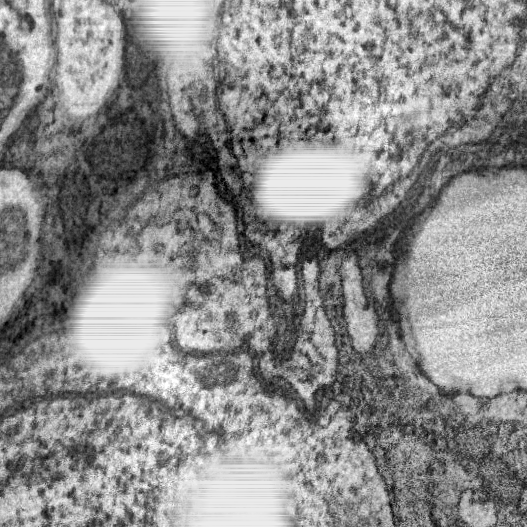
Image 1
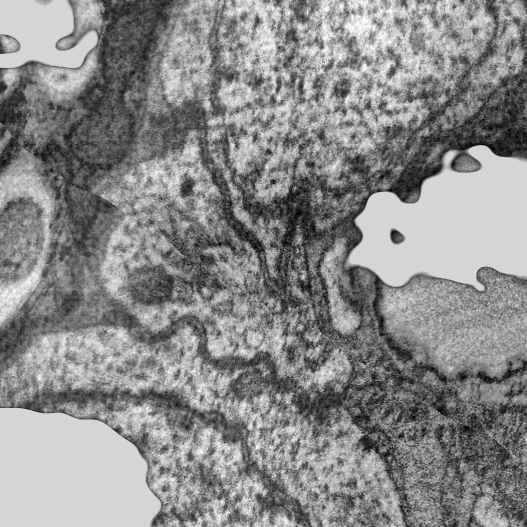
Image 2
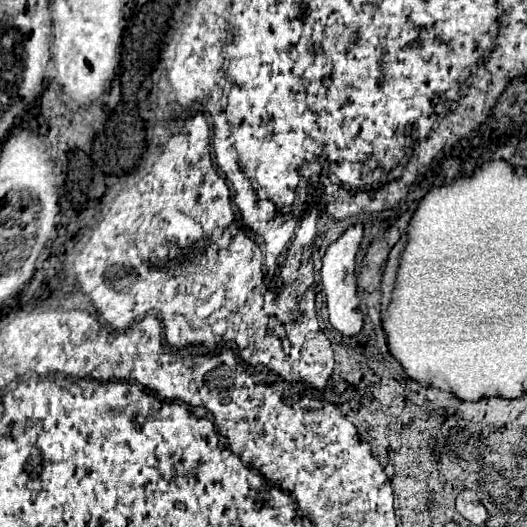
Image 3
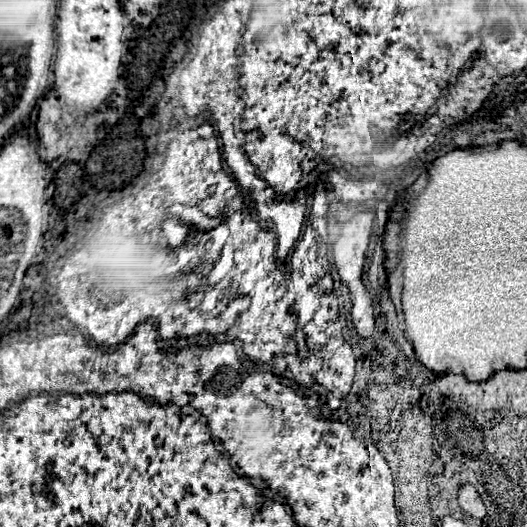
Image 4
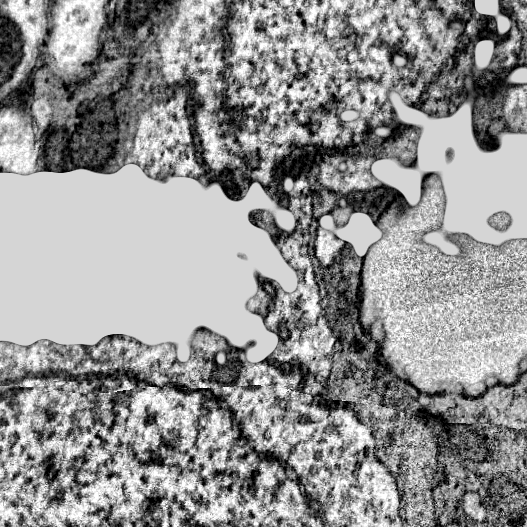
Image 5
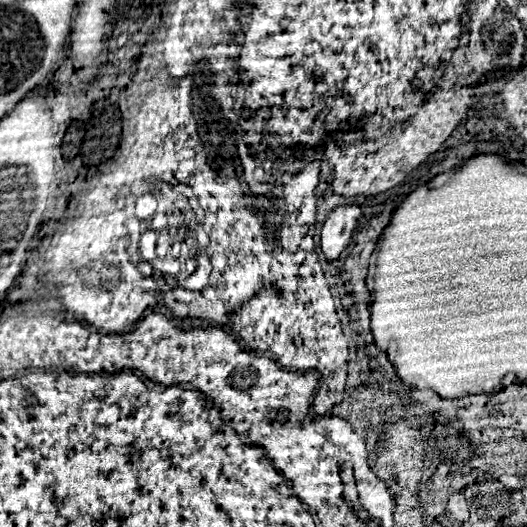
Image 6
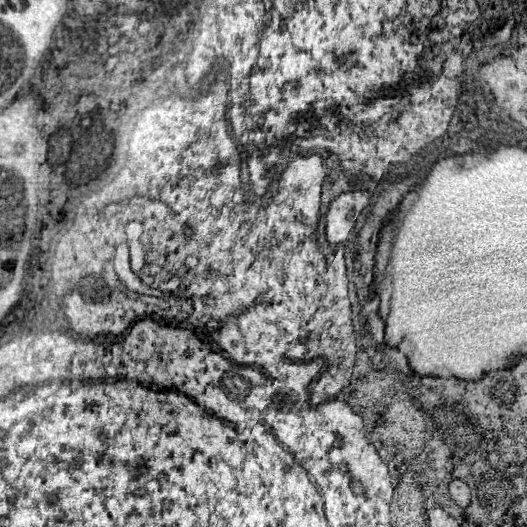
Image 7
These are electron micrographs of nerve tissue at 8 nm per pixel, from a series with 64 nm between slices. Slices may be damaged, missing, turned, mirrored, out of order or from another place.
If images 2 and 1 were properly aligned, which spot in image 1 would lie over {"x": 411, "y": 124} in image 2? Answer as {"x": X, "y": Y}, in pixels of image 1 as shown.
{"x": 422, "y": 134}

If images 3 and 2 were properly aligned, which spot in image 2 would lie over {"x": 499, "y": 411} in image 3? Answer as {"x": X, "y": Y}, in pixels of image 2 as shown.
{"x": 492, "y": 392}

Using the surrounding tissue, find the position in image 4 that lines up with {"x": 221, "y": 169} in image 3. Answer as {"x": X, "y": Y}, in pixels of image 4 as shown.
{"x": 233, "y": 174}

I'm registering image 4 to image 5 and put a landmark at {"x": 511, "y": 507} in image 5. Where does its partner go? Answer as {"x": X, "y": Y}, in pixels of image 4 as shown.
{"x": 505, "y": 502}

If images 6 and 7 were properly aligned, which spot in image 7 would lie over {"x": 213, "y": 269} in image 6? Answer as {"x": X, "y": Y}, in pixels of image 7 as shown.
{"x": 195, "y": 284}

